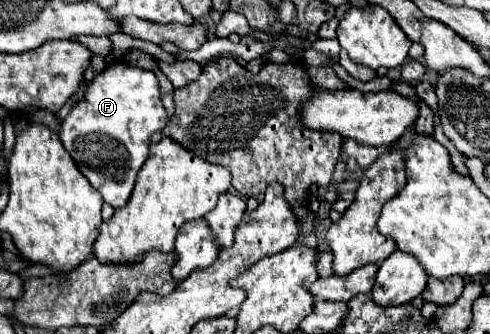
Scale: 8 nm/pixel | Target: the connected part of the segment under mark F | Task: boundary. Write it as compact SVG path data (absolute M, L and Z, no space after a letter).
M122 62L86 82L86 96L64 118L60 140L104 202L112 208L122 208L148 158L152 132L162 130L166 122L168 114L160 100L158 78L148 70Z

